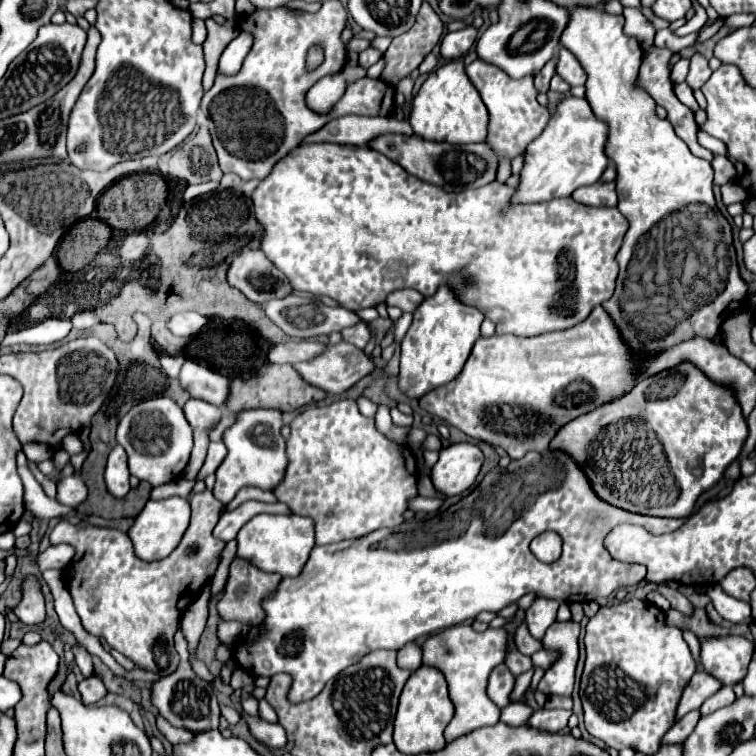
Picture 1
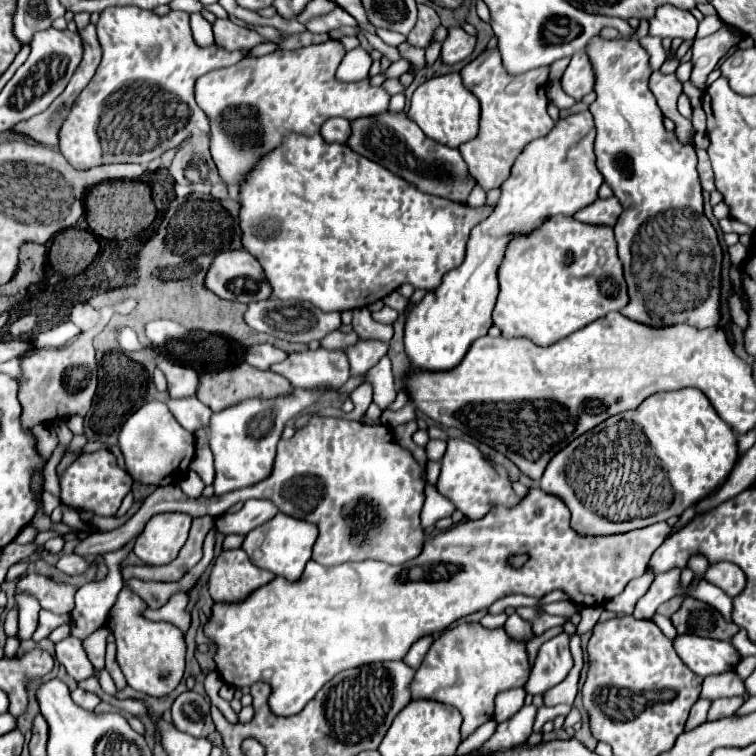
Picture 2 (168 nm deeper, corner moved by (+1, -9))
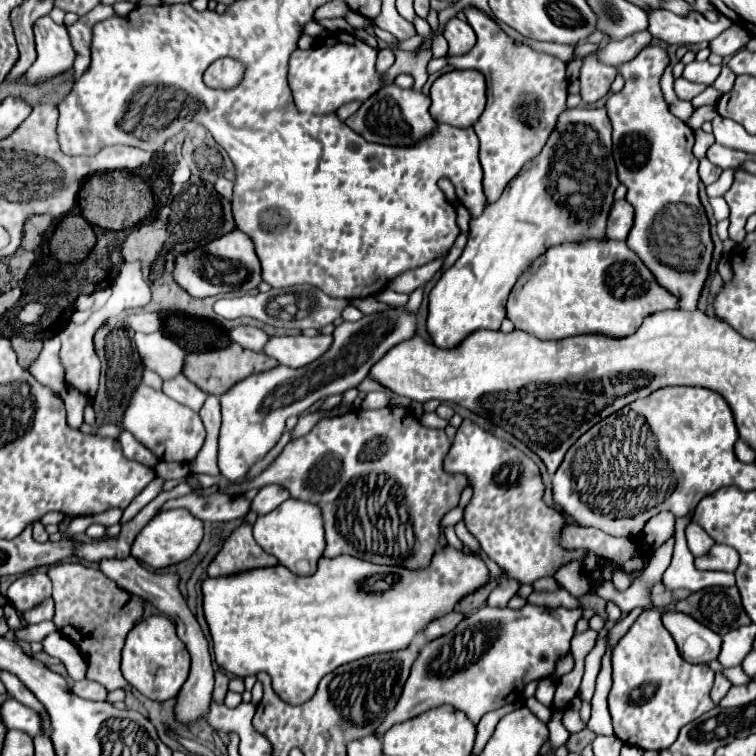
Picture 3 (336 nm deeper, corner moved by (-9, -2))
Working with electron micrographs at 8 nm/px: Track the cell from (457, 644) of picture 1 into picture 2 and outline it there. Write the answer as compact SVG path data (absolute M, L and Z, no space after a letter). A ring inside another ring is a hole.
M460 622L458 626L444 630L432 642L424 662L416 670L410 690L412 698L432 698L454 706L464 718L460 734L462 740L466 740L478 726L492 718L494 696L502 690L524 686L528 672L526 644L514 642L504 628L486 630L476 622Z

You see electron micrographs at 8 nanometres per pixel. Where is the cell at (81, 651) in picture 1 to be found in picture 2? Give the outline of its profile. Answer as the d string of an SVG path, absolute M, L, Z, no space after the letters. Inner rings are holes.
M132 542L126 544L126 548L108 552L104 556L108 564L108 576L104 580L94 580L78 588L76 592L76 606L72 610L72 636L86 640L94 630L98 630L110 606L114 604L120 588L122 588L122 576L120 576L120 562L126 558L126 554L132 550Z

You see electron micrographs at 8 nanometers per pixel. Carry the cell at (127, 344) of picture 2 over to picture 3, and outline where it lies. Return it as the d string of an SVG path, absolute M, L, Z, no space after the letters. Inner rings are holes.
M136 333L134 335L136 351L142 359L144 369L158 373L162 379L172 379L182 373L184 367L184 349L178 347L172 339L156 333Z

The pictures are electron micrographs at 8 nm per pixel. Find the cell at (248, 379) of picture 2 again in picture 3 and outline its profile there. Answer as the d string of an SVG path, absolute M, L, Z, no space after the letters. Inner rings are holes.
M230 343L224 349L214 349L214 351L204 351L204 353L188 353L184 359L184 375L196 385L200 387L204 393L210 395L222 395L224 391L228 391L234 383L242 381L244 377L252 375L252 373L260 373L260 371L268 371L272 367L276 367L276 359L264 355L264 353L252 353L236 343Z

